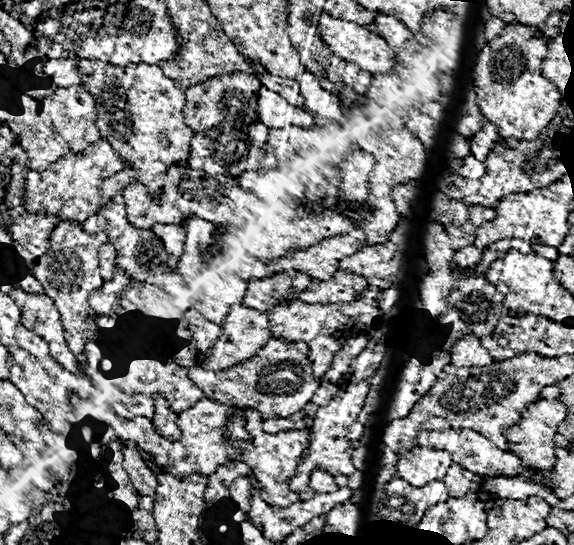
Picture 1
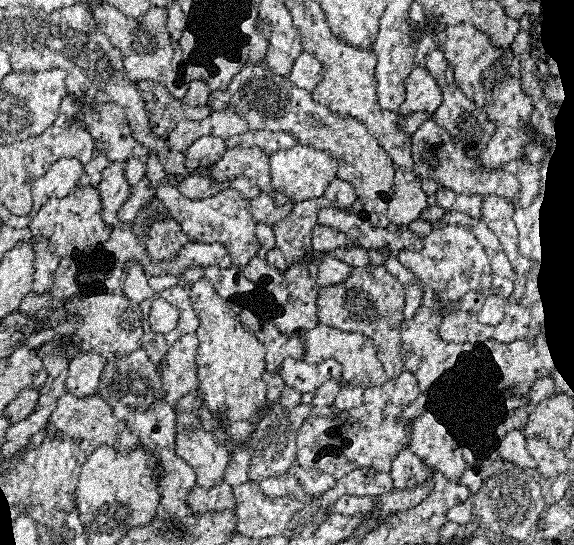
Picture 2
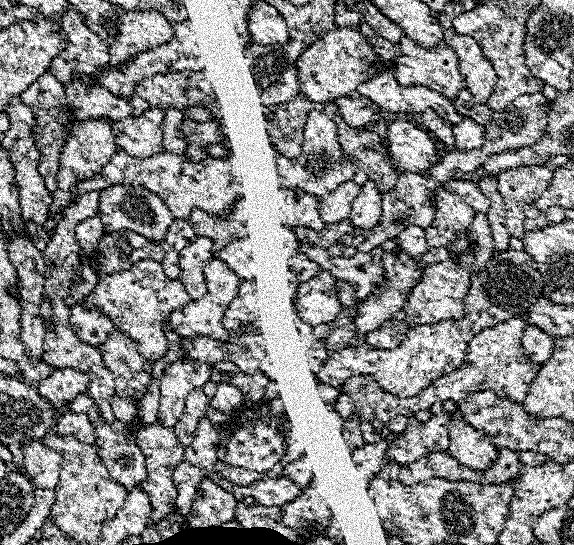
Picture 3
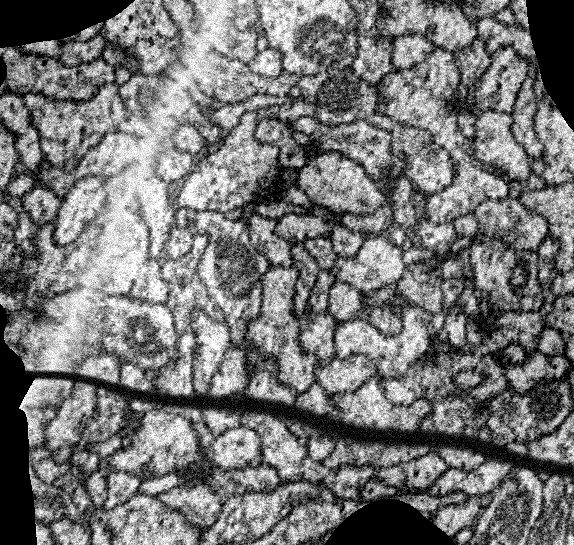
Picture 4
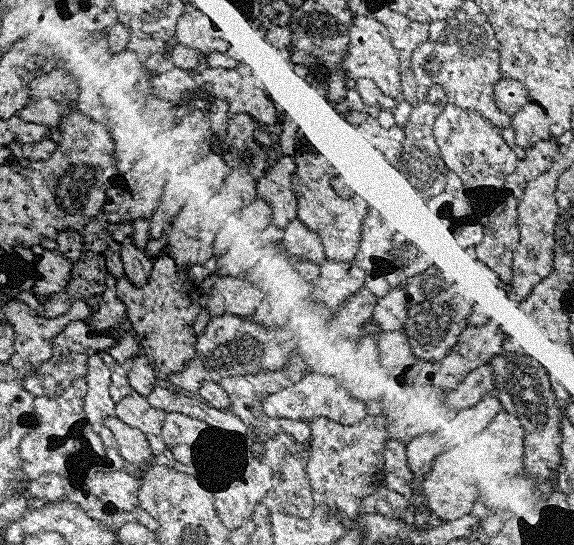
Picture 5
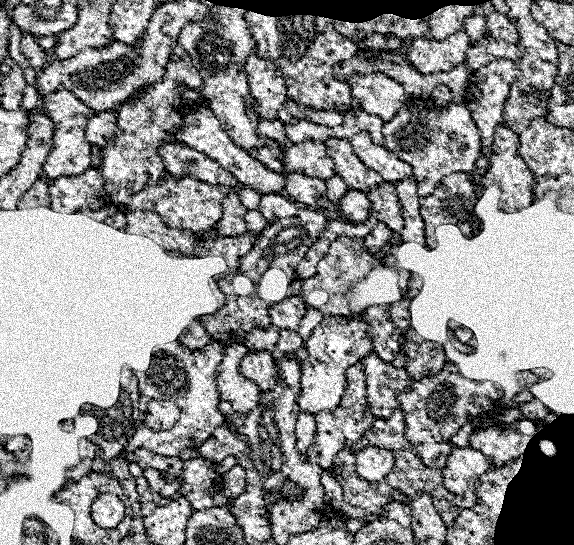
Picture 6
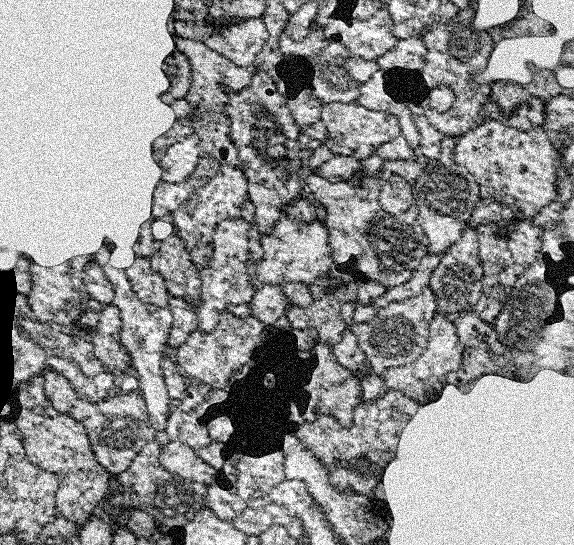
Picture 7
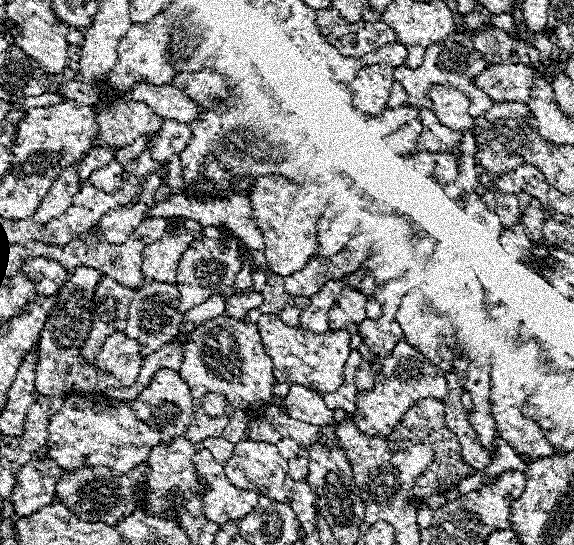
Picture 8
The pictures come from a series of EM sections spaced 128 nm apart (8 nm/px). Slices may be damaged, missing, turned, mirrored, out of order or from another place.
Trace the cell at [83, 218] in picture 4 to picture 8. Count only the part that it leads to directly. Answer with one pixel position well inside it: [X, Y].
[453, 108]

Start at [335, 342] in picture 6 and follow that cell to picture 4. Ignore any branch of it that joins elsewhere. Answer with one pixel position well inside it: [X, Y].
[333, 178]

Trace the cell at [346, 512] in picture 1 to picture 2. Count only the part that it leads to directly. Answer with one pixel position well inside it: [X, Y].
[499, 214]

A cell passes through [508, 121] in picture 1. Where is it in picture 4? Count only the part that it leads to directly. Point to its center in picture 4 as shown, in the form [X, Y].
[23, 73]

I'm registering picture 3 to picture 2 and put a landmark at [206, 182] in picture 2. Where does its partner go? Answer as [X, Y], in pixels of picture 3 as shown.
[442, 203]

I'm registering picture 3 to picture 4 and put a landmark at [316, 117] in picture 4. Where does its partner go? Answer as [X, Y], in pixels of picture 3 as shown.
[479, 263]

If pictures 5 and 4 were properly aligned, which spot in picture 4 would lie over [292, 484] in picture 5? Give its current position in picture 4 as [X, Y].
[113, 345]

